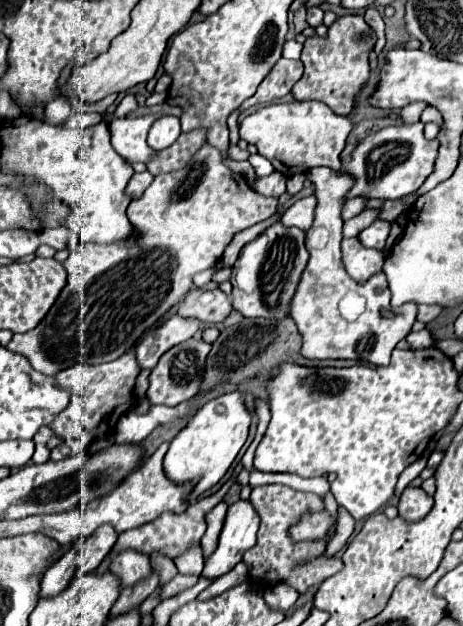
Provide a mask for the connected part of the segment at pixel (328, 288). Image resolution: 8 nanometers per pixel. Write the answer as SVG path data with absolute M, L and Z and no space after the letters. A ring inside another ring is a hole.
M315 168L315 170L309 172L309 178L315 184L315 196L317 196L319 204L317 204L317 210L315 210L315 222L307 230L307 250L309 250L311 258L309 258L305 270L303 270L303 278L299 280L299 286L295 290L295 298L291 300L291 318L297 322L299 332L303 334L301 354L305 358L319 358L319 360L325 360L325 358L347 358L347 360L363 360L363 362L369 362L373 366L387 366L395 344L399 340L403 340L411 332L411 326L413 326L415 316L417 316L417 304L407 302L407 306L391 310L391 314L393 314L391 318L385 318L381 314L381 310L389 308L389 300L391 300L391 290L387 286L385 274L383 272L373 274L363 284L357 284L353 278L347 278L347 272L341 266L341 254L335 248L339 248L341 238L343 238L341 236L341 228L343 228L341 208L343 208L343 202L345 202L345 194L353 186L355 178L351 178L351 174L343 174L343 172L331 170L331 168ZM347 292L357 292L357 294L361 294L361 296L367 298L367 308L365 308L365 312L355 322L345 320L339 314L339 308L337 308L339 300L345 298Z

